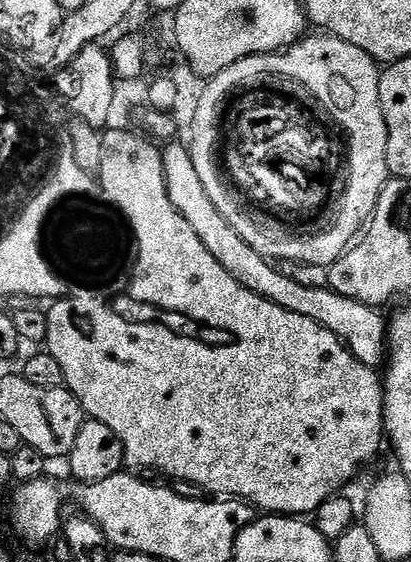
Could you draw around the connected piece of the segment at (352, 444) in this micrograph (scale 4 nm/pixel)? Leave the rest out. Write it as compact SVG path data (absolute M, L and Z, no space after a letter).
M108 127L108 128L105 128L105 129L104 129L104 130L103 130L103 133L102 133L102 139L101 139L101 145L102 145L102 155L101 155L101 165L100 165L100 169L99 169L99 172L98 172L98 180L99 180L99 182L100 182L100 189L101 189L101 190L102 190L102 191L106 191L106 192L107 192L107 196L106 196L106 198L108 198L108 199L109 199L109 200L115 200L115 201L119 201L119 202L120 202L120 205L123 205L123 206L124 206L124 209L127 209L127 212L128 212L128 215L129 215L129 217L130 217L130 218L132 218L132 221L136 221L136 233L140 233L140 273L136 273L136 281L140 281L140 285L148 285L148 293L144 293L144 289L140 289L140 293L136 293L136 297L140 297L140 298L141 298L141 297L145 297L145 298L147 298L147 297L156 297L156 301L160 301L160 313L152 313L152 309L144 309L144 313L140 313L140 321L144 321L144 325L140 325L140 321L132 321L132 317L128 317L128 321L124 321L124 317L116 317L116 313L114 313L114 312L112 312L112 309L108 309L108 305L104 305L104 302L105 302L105 301L106 301L106 300L107 300L107 298L108 298L108 297L107 297L107 296L105 296L105 294L104 294L104 293L103 293L103 292L100 292L100 291L93 291L93 290L91 290L91 289L82 289L82 290L79 290L79 291L73 291L73 292L71 292L71 293L69 293L69 294L68 294L68 296L66 296L66 297L62 297L62 298L59 298L59 299L56 299L56 300L53 300L53 301L52 301L52 302L51 302L51 304L49 304L49 305L52 305L52 306L50 306L50 307L49 307L49 306L47 306L47 309L46 309L46 312L47 312L47 315L48 315L48 339L47 339L47 342L46 342L46 351L47 351L47 352L48 352L48 353L49 353L49 354L50 354L50 355L54 355L54 359L58 359L58 367L62 367L62 375L63 375L63 376L64 376L64 385L65 385L65 386L66 386L66 388L68 388L68 389L69 389L69 390L70 390L70 392L71 392L71 393L73 393L73 394L74 394L74 396L75 396L75 397L76 397L76 398L77 398L77 399L78 399L78 403L79 403L79 404L80 404L80 406L81 406L81 407L83 407L83 408L84 408L84 411L85 411L85 414L87 414L87 416L88 416L88 417L89 417L89 418L91 418L91 420L94 420L94 421L101 421L101 422L102 422L102 423L106 423L106 427L110 427L110 431L114 431L114 435L118 435L118 439L119 439L119 440L120 440L120 442L121 442L121 443L122 443L122 447L123 447L123 448L124 448L124 460L125 460L125 462L127 462L127 464L128 464L128 465L129 465L129 466L131 466L131 465L141 465L141 467L142 467L142 468L144 468L144 469L157 469L157 471L158 471L158 472L160 472L160 473L165 473L165 475L166 475L166 476L168 476L168 477L177 477L177 479L178 479L178 480L180 480L180 481L193 481L193 483L194 483L194 484L196 484L196 485L201 485L201 487L202 487L202 488L204 488L204 489L209 489L209 491L210 491L210 492L212 492L212 493L209 493L209 494L212 494L212 495L223 495L223 496L224 496L224 497L225 497L225 498L228 498L228 499L239 499L239 500L240 500L240 501L241 501L241 502L244 502L244 503L247 503L247 504L249 504L249 505L251 505L251 506L253 506L253 507L255 507L255 508L256 508L256 509L257 509L257 510L260 510L260 509L264 509L264 510L260 510L260 511L263 511L263 512L264 512L264 513L265 513L265 514L268 514L268 515L312 515L312 514L315 514L315 512L316 512L316 510L317 510L317 509L319 509L319 507L320 507L320 505L321 505L321 503L322 503L322 502L324 502L324 501L327 501L327 500L328 500L328 498L329 498L329 497L334 497L334 496L337 496L337 494L339 494L339 493L340 493L340 492L341 492L341 490L343 490L343 489L340 489L340 488L342 488L342 487L343 487L343 485L344 485L344 484L346 484L346 483L347 483L347 481L348 481L348 480L350 480L350 479L351 479L351 477L352 477L352 476L354 476L354 475L355 475L355 473L356 473L356 472L358 472L358 471L359 471L359 469L360 469L360 468L362 468L362 467L363 467L363 465L364 465L364 464L366 464L366 463L367 463L367 461L368 461L368 460L370 460L370 459L371 459L371 457L372 457L372 456L374 456L374 455L375 455L375 453L376 453L376 448L378 448L378 447L379 447L379 445L380 445L380 441L381 441L381 445L382 445L382 438L383 438L383 437L384 437L384 436L385 436L385 432L384 432L384 421L383 421L383 410L382 410L382 383L381 383L381 380L380 380L380 379L379 379L379 378L378 378L378 373L376 373L376 372L377 372L377 370L376 370L376 369L375 369L375 368L373 368L373 366L371 366L371 365L364 365L364 364L363 364L363 363L362 363L362 362L361 362L361 361L359 361L359 359L357 359L357 357L356 357L356 356L354 356L354 354L353 354L353 353L352 353L352 352L350 352L350 351L349 351L349 349L347 349L347 348L346 348L346 346L345 346L345 345L344 345L344 343L343 343L343 341L340 341L340 340L339 340L339 339L338 339L338 338L337 338L337 337L335 337L335 336L334 336L334 334L332 334L332 333L331 333L331 332L330 332L330 331L326 331L326 327L322 327L322 326L321 326L321 325L319 325L319 324L318 324L318 323L314 323L314 319L310 319L310 318L309 318L309 317L307 317L307 316L306 316L306 315L298 315L298 314L297 314L297 313L295 313L295 312L294 312L294 311L286 311L286 307L278 307L278 303L274 303L274 302L273 302L273 301L267 301L267 300L266 300L266 299L262 299L262 298L261 298L261 297L259 297L259 296L258 296L258 295L254 295L254 291L250 291L250 290L249 290L249 289L247 289L247 288L246 288L246 287L242 287L242 283L238 283L238 279L234 279L234 278L233 278L233 277L232 277L232 276L231 276L231 275L230 275L230 274L228 274L228 272L227 272L227 271L226 271L226 267L222 267L222 263L218 263L218 259L214 259L214 255L210 255L210 251L206 251L206 247L202 247L202 239L198 239L198 235L194 235L194 230L192 230L192 229L191 229L191 227L190 227L190 223L186 223L186 219L182 219L182 215L178 215L178 211L177 211L177 210L176 210L176 208L175 208L175 207L174 207L174 203L170 203L170 199L169 199L169 198L168 198L168 188L167 188L167 187L166 187L166 179L165 179L165 178L164 178L164 154L163 154L163 152L161 152L161 150L160 150L160 149L159 149L159 148L157 148L157 146L156 146L156 145L155 145L155 144L153 144L153 142L152 142L152 141L151 141L151 140L149 140L149 138L148 138L148 137L147 137L147 136L144 136L144 135L141 135L141 134L140 134L140 133L139 133L139 132L137 132L137 133L138 133L138 134L136 134L136 133L131 133L131 131L130 131L130 130L128 130L128 129L112 129L112 128L113 128L113 127Z

